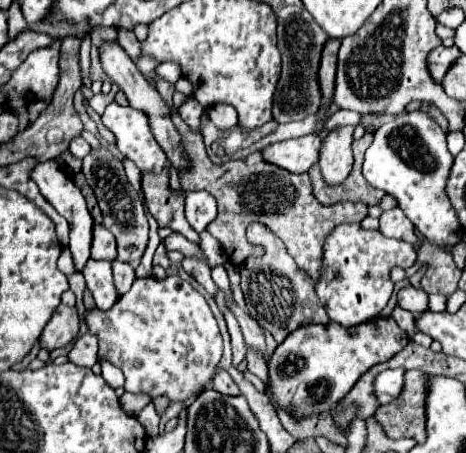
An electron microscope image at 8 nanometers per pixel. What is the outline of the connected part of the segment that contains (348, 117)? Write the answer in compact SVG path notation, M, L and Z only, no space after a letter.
M340 109L336 111L326 122L325 128L332 130L343 125L357 126L360 123L362 116L357 112Z

